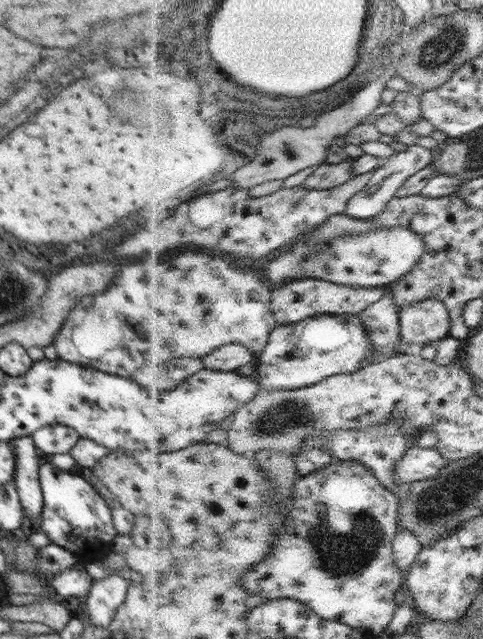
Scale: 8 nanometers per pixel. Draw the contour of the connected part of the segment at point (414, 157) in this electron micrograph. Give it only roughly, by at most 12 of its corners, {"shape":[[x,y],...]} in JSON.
{"shape":[[417,144],[390,157],[350,200],[347,213],[377,217],[410,177],[434,161]]}

